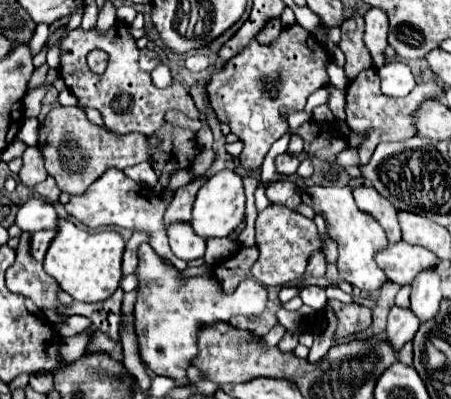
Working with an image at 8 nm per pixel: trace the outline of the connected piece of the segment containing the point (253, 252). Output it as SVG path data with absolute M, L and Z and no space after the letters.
M257 247L241 249L233 259L227 259L225 263L221 263L217 267L217 281L221 283L225 293L233 293L241 279L249 279L251 277L251 267L257 261L257 253L259 253Z

